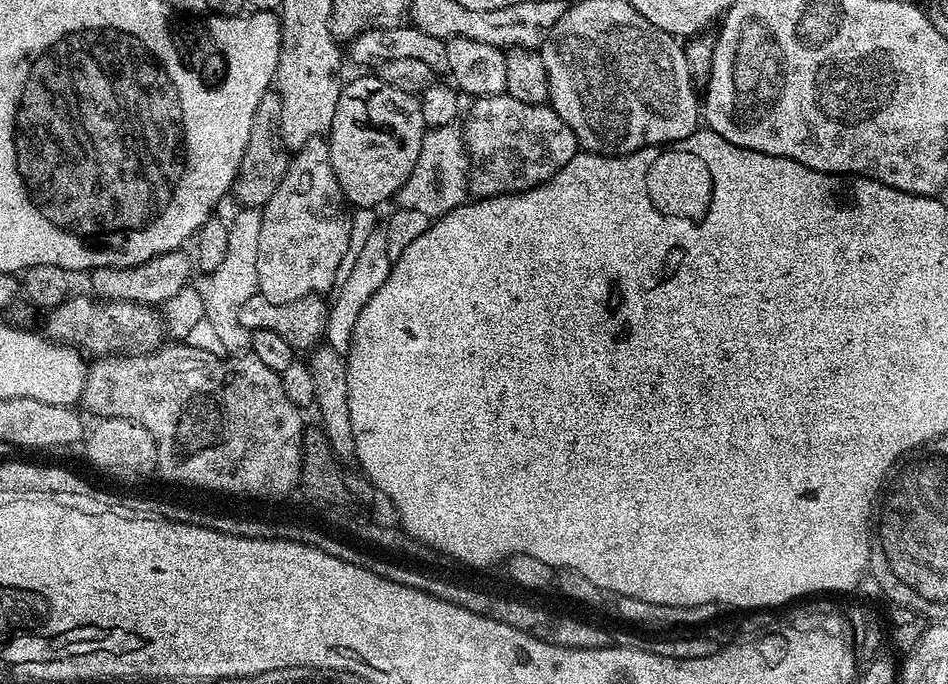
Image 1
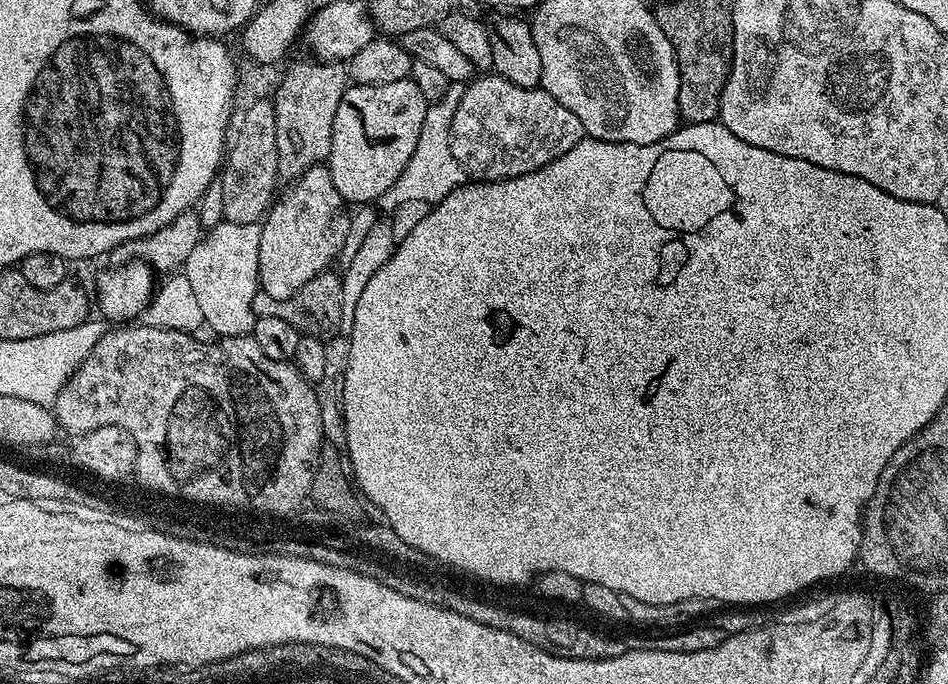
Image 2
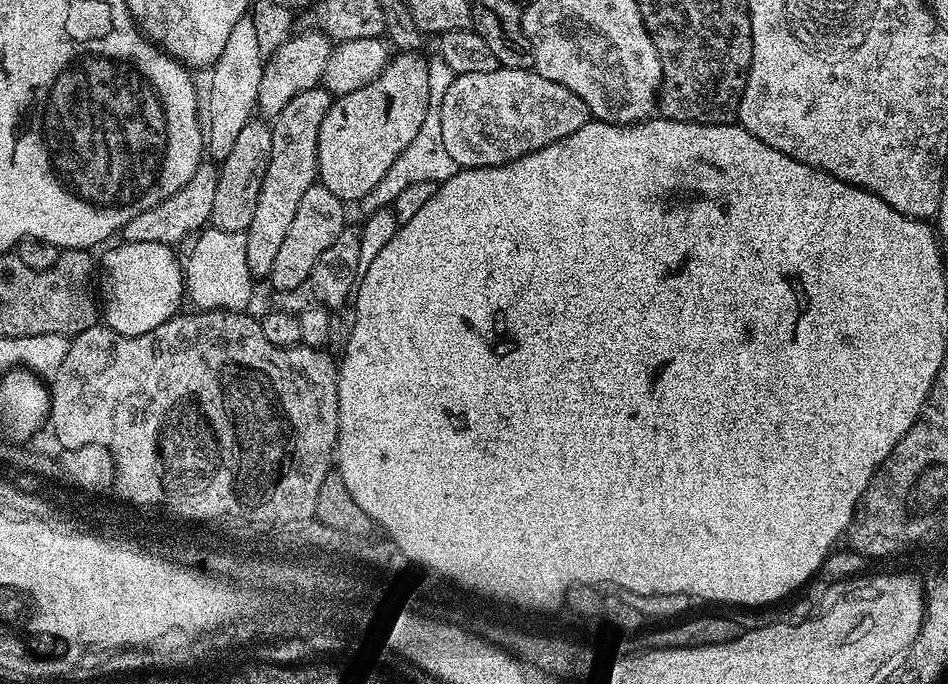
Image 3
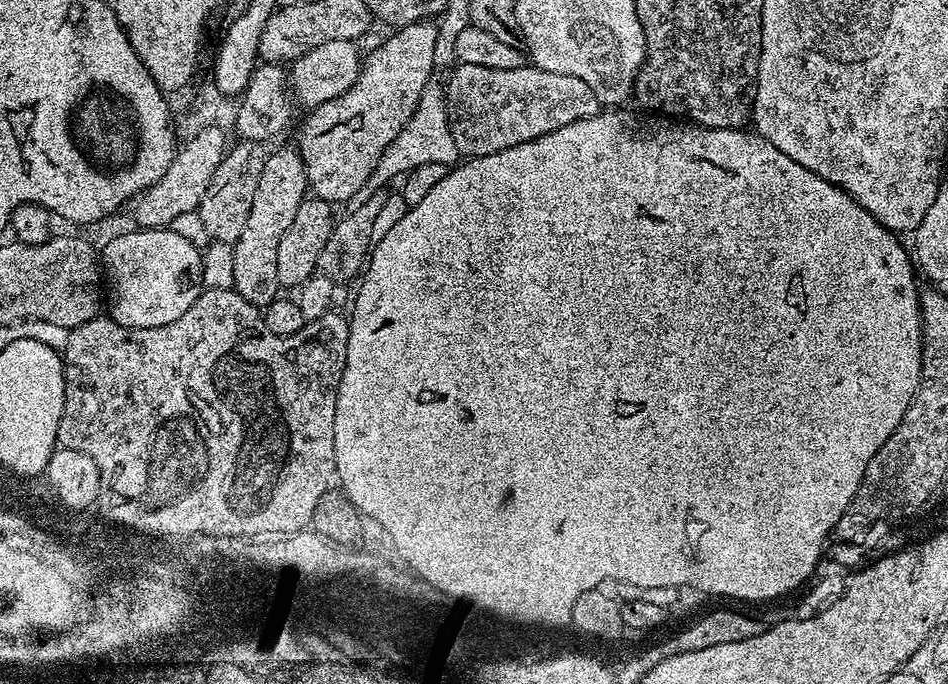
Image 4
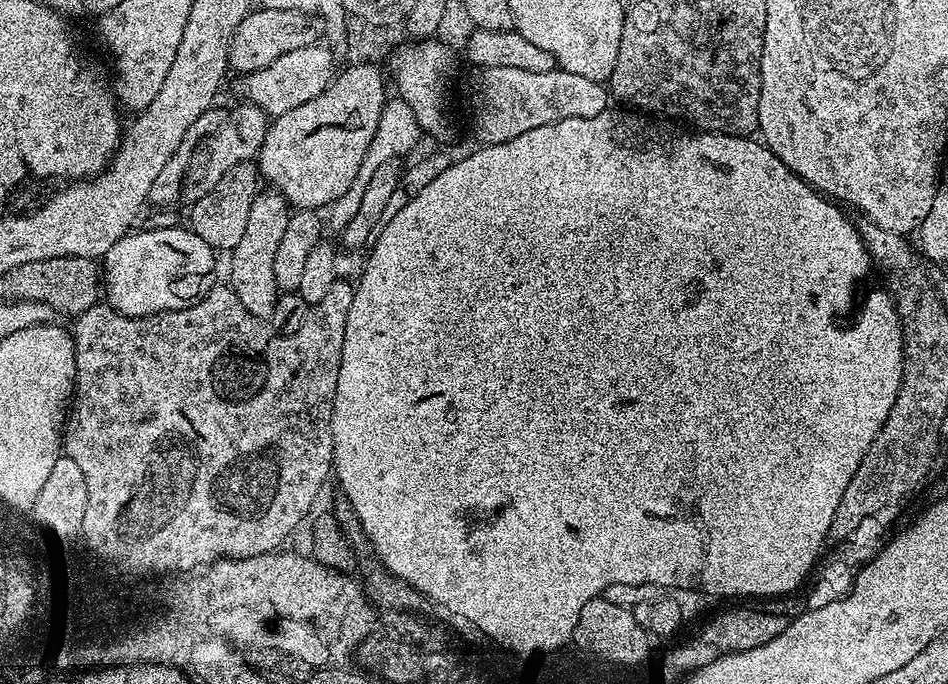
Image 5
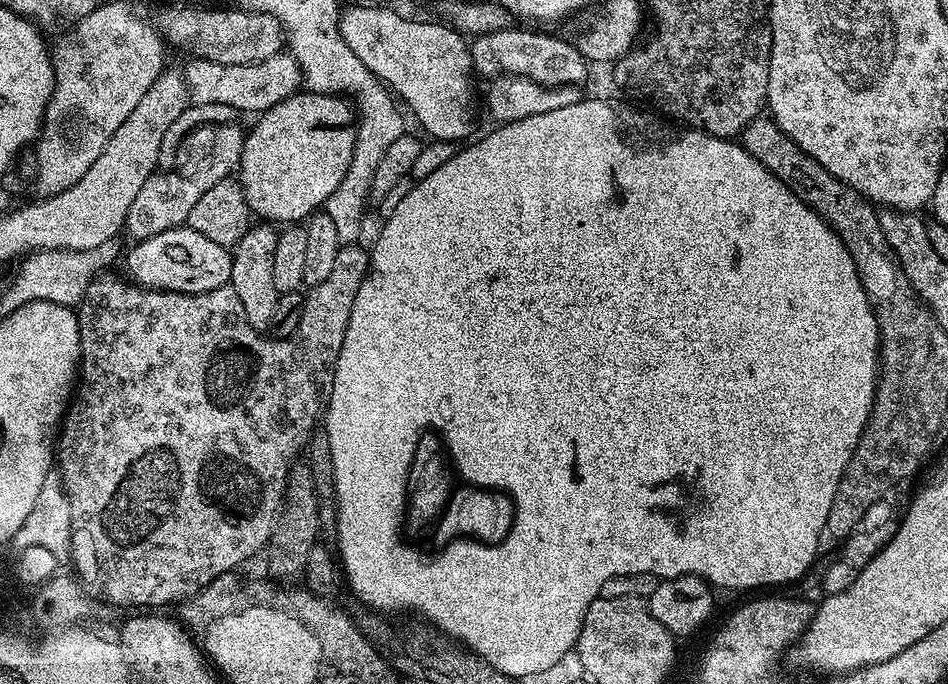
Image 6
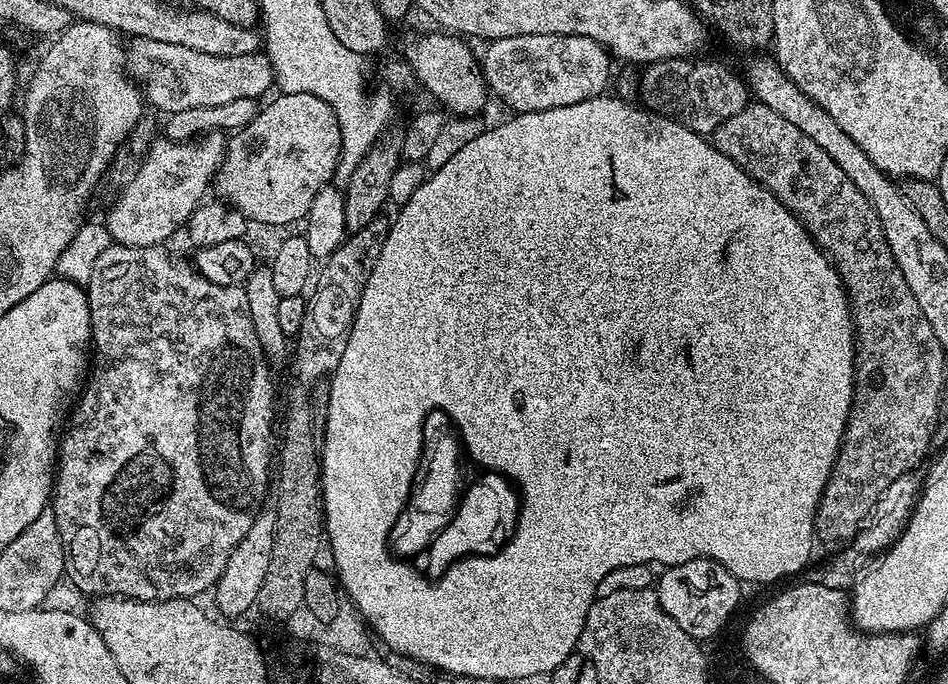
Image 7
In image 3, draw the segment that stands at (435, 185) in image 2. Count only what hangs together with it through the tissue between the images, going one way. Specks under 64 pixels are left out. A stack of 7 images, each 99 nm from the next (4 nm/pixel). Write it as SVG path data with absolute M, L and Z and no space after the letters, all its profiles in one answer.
M432 58L428 60L428 77L430 78L430 106L426 118L422 121L414 142L410 142L410 146L406 146L406 150L402 150L402 154L394 158L394 166L386 170L386 178L382 178L382 182L378 182L378 186L374 186L370 194L366 194L358 201L358 208L361 208L364 214L395 205L398 194L402 194L406 186L414 186L416 182L430 182L439 186L458 170L454 158L450 158L446 145L442 143L442 118L440 117L442 97L446 94L450 82L454 82L456 72L450 70L450 66L446 66L444 60Z

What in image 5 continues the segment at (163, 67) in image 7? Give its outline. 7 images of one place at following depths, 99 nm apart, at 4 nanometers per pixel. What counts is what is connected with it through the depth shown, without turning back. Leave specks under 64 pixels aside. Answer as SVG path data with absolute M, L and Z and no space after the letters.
M319 43L306 46L302 50L290 50L290 54L282 54L282 58L274 58L270 66L262 66L262 70L241 75L241 97L246 98L247 103L258 106L270 118L286 114L286 110L295 110L297 106L303 106L310 102L310 98L318 98L322 90L326 90L328 83L332 81L338 65L332 61L331 47L320 48Z

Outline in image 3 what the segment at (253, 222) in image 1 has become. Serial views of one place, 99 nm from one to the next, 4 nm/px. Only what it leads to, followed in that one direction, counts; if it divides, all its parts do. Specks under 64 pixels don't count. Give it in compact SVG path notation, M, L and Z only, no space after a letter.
M210 226L203 229L195 240L188 262L186 260L184 264L185 291L189 300L191 298L193 305L201 311L245 311L252 298L254 283L246 260L246 234Z

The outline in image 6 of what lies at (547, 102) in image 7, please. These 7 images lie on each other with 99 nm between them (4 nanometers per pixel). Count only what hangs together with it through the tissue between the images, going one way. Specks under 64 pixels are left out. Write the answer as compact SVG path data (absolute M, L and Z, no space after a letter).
M509 26L482 34L471 41L472 67L487 78L497 76L521 76L530 82L538 82L547 88L567 84L583 85L588 76L589 61L585 60L575 43L570 44L558 36L546 36L545 31L531 32L528 26Z

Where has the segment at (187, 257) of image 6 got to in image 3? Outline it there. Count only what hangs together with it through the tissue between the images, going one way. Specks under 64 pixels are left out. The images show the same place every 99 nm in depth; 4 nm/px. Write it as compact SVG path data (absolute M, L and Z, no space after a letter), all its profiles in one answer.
M125 242L108 249L98 264L98 272L104 277L104 298L102 299L102 318L105 325L123 336L136 337L149 333L172 319L179 313L181 300L184 300L185 273L181 261L177 260L175 249L168 244L158 242Z

